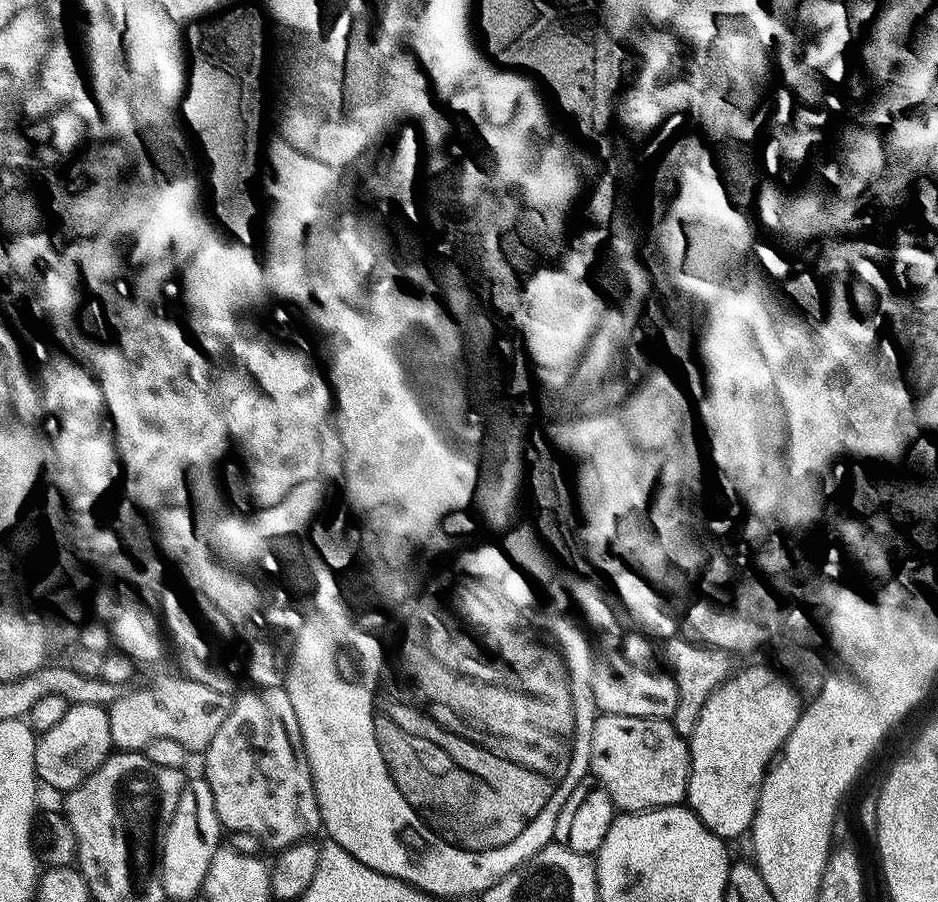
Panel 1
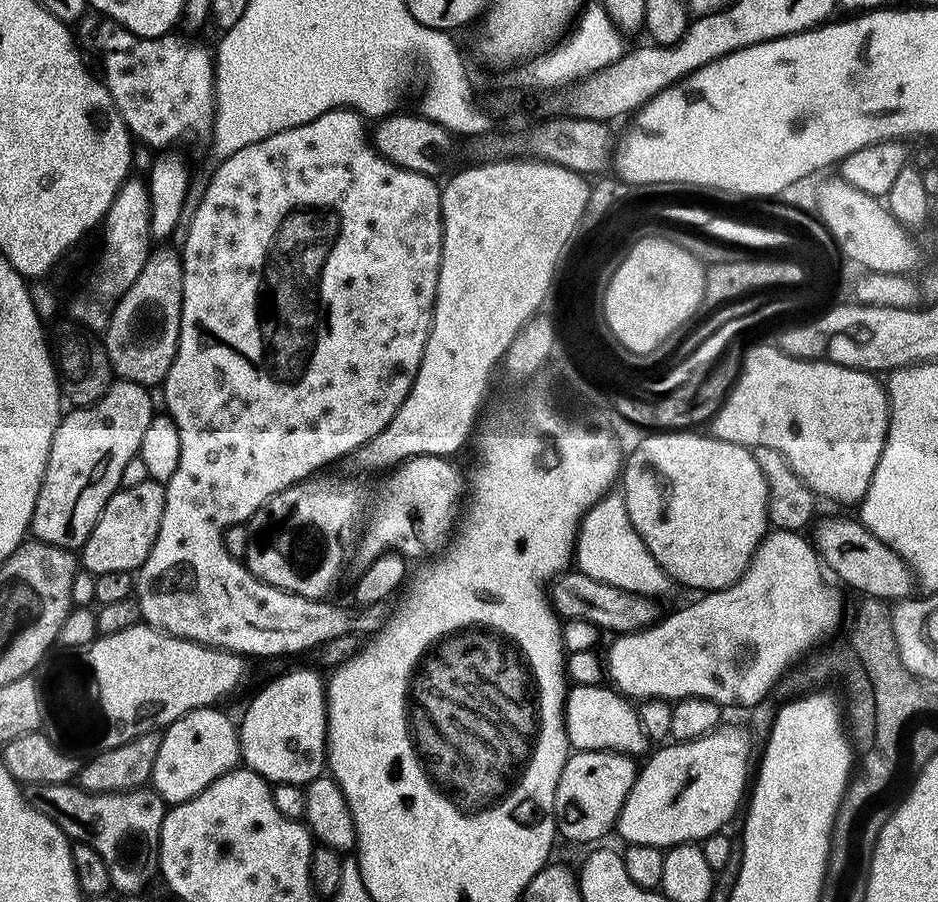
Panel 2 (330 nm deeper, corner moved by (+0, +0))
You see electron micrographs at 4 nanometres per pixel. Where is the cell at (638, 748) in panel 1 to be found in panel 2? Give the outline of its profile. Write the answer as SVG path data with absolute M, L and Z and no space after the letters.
M603 683L569 687L564 698L564 729L569 745L577 752L621 752L633 758L643 757L650 741L646 730L642 730L639 711L631 706L619 692Z

